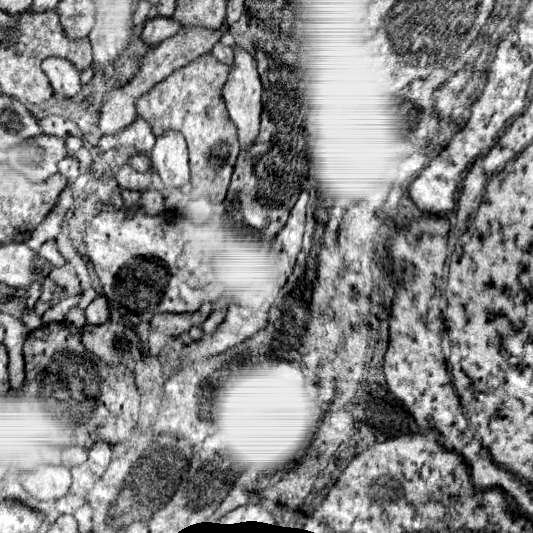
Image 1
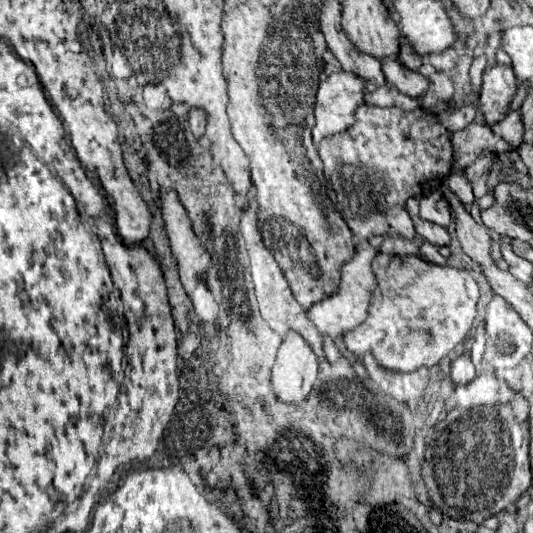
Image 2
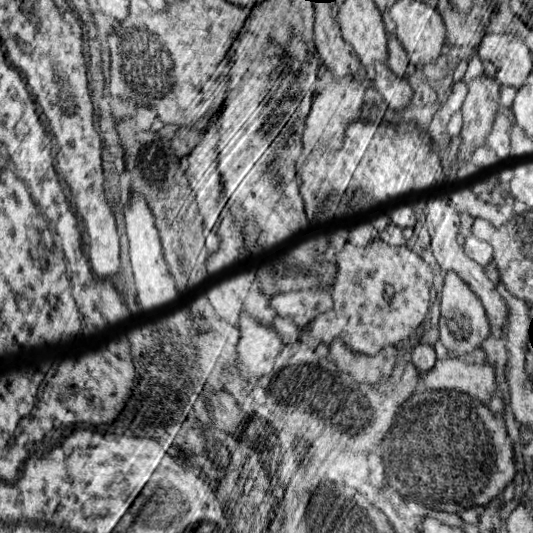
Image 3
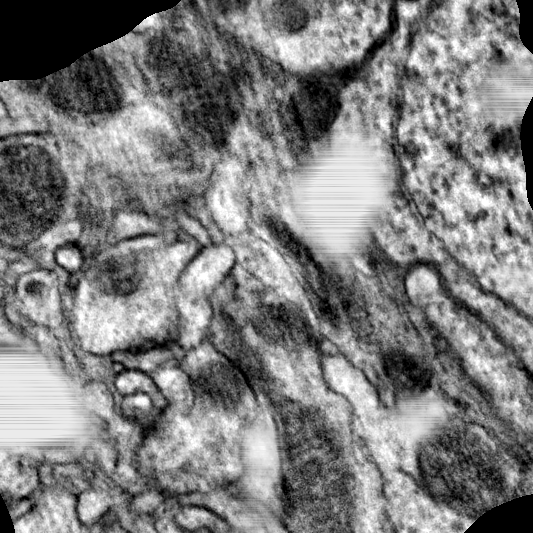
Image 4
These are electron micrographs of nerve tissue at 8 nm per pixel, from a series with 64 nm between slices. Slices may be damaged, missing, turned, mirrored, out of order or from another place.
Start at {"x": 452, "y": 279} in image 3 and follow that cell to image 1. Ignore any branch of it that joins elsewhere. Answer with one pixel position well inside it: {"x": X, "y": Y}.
{"x": 61, "y": 283}

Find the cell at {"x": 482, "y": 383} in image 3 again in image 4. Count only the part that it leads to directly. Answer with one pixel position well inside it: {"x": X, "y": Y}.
{"x": 63, "y": 233}

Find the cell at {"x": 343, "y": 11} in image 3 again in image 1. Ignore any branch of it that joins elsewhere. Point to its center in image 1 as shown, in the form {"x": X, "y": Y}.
{"x": 202, "y": 4}

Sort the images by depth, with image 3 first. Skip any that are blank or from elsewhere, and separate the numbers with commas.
3, 2, 4, 1

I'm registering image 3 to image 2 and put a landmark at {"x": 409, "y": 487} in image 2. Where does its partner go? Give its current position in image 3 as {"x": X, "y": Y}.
{"x": 355, "y": 466}

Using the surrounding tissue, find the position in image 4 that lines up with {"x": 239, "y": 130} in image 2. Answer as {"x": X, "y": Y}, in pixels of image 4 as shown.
{"x": 345, "y": 410}

